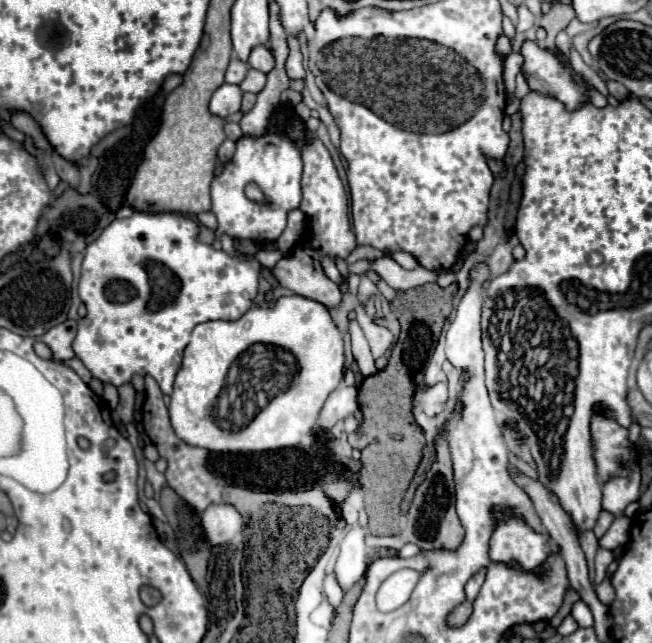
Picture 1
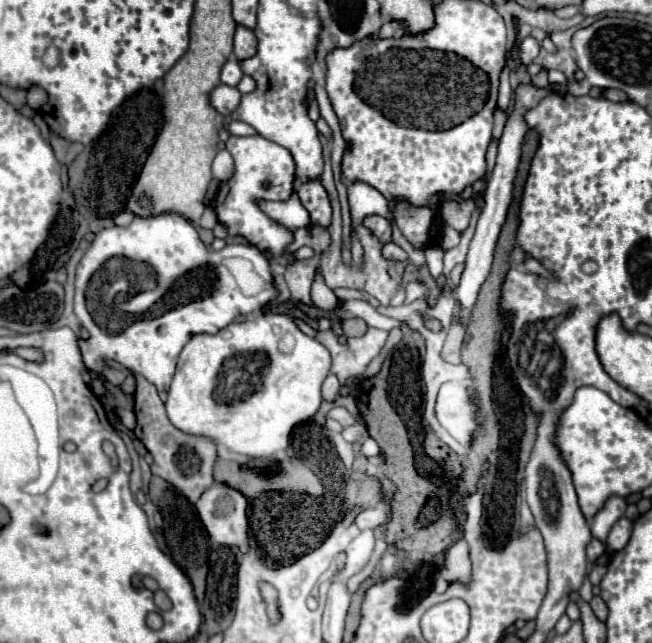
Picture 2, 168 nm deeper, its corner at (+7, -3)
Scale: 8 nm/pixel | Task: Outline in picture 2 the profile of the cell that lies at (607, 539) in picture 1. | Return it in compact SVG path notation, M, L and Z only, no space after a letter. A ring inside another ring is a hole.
M621 517L621 519L613 525L613 529L611 529L611 533L609 533L609 539L607 539L609 551L615 553L615 551L623 549L623 547L627 545L629 537L631 537L631 531L633 531L633 521L627 519L627 517Z

